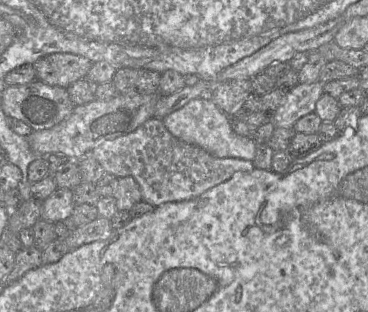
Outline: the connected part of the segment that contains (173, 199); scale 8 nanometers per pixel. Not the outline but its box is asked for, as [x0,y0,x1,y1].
[91,118,253,207]

